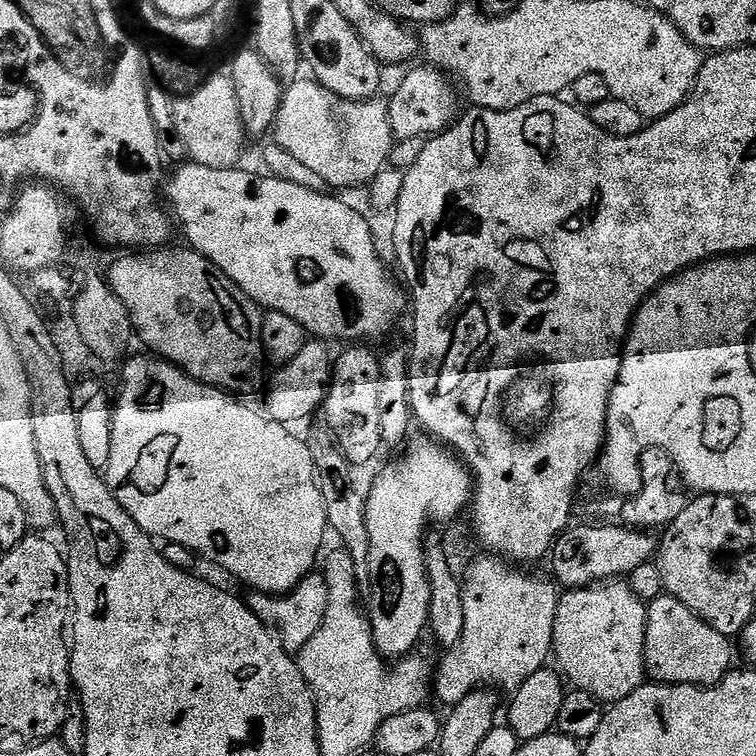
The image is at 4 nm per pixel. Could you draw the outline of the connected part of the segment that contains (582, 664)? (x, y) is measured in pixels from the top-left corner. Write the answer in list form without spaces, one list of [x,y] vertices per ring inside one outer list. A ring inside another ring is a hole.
[[[608,582],[588,588],[569,589],[560,598],[558,614],[555,615],[553,655],[559,671],[573,687],[590,693],[601,703],[613,705],[629,697],[646,680],[645,626],[647,605],[634,594],[624,582]]]

